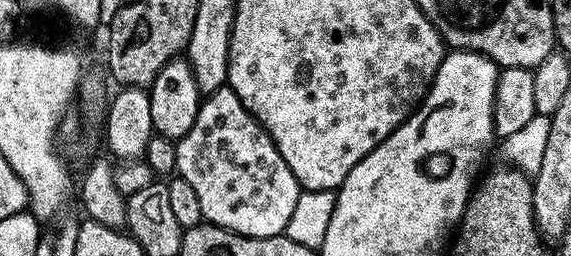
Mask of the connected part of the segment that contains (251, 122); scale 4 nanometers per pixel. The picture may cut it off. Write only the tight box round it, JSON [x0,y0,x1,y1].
[176,86,300,238]

